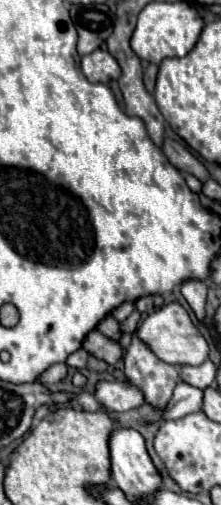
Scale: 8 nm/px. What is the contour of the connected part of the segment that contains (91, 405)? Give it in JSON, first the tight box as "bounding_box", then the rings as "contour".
{"bounding_box":[72,393,100,411],"contour":[[[78,393],[78,395],[74,395],[72,405],[76,409],[80,407],[82,411],[98,411],[100,409],[100,403],[96,403],[96,399],[90,393]]]}

